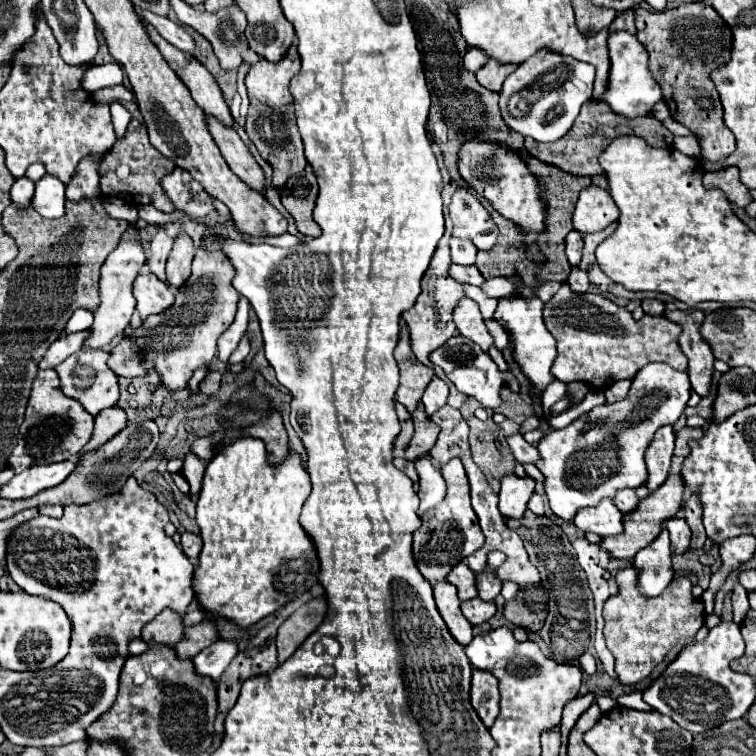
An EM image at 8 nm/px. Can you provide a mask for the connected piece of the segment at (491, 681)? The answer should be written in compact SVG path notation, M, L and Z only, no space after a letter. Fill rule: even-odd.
M473 669L471 705L479 713L481 721L491 727L495 717L499 715L499 683L491 673Z

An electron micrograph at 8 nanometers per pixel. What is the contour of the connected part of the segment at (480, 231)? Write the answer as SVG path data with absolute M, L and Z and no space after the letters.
M457 189L453 193L449 213L455 237L469 239L475 243L477 249L483 251L489 251L495 245L497 225L493 223L485 207L471 193L467 193L465 189Z

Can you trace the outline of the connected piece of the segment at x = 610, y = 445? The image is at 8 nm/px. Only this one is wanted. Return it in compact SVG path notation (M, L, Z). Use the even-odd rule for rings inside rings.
M649 363L645 365L635 377L629 395L623 401L613 405L599 405L593 407L589 413L575 419L569 427L559 431L549 431L537 445L541 453L541 461L537 463L539 471L545 475L545 493L549 497L549 505L553 513L565 521L573 521L575 513L583 507L599 505L603 497L615 497L619 489L637 489L647 481L647 465L643 461L643 453L651 443L651 437L657 433L659 427L675 423L689 401L689 377L685 371L675 371L665 363ZM587 421L593 425L585 429Z

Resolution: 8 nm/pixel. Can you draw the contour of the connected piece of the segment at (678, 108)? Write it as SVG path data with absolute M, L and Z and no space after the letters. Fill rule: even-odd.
M703 1L683 3L675 9L653 11L635 9L637 39L649 47L649 69L663 91L663 101L671 109L671 117L701 137L701 157L715 163L727 159L735 151L735 137L723 123L723 105L719 91L711 81L711 71L723 67L731 59L731 31L721 15Z

